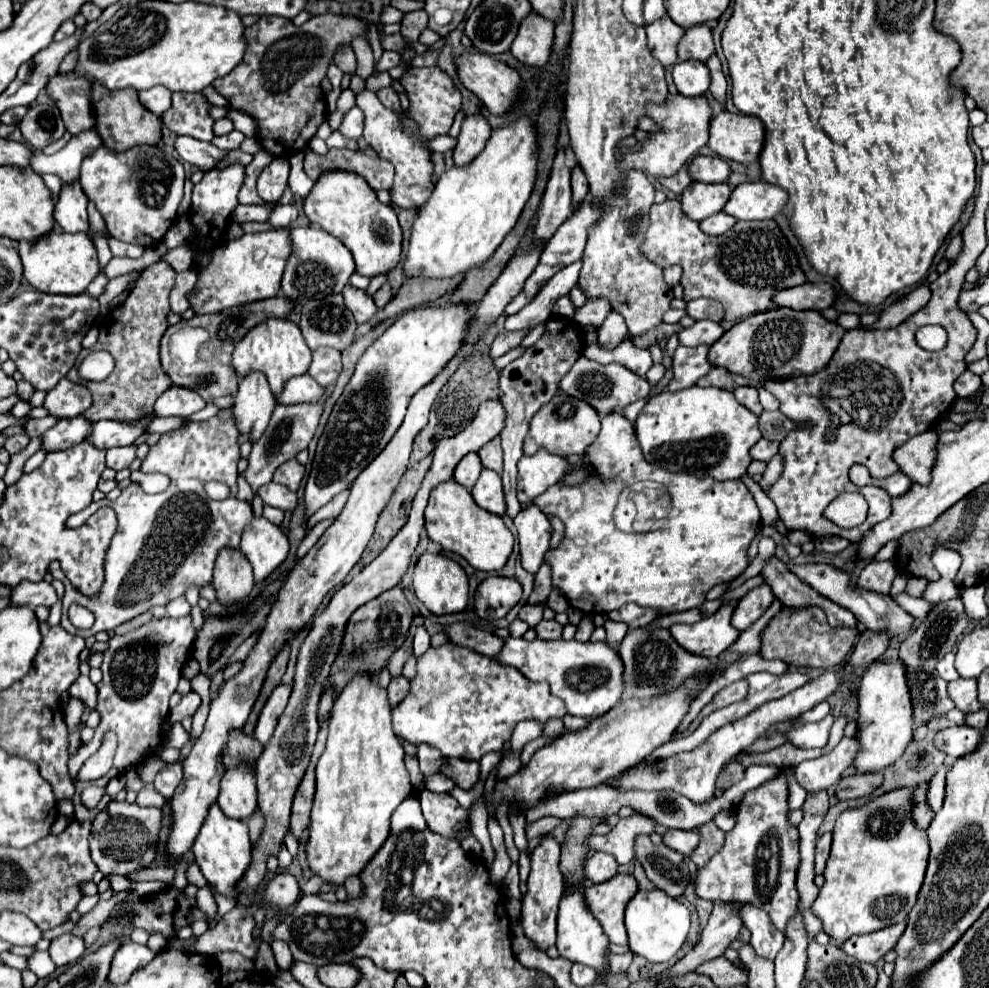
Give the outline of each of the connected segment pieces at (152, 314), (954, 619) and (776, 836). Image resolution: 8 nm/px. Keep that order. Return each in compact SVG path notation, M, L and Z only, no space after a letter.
M157 261L149 265L141 277L137 279L135 287L131 289L129 297L123 305L115 307L105 315L101 323L101 333L97 343L89 351L109 351L115 359L115 369L105 381L85 381L79 379L77 367L81 365L81 357L67 373L67 379L73 383L81 383L91 391L93 405L85 413L87 421L99 421L99 419L111 419L119 423L133 425L137 421L143 421L151 411L155 399L171 387L169 377L161 369L159 361L159 339L163 337L167 329L167 313L169 309L169 291L175 283L175 271L169 263Z
M959 589L959 593L953 599L935 603L933 609L929 611L929 615L923 619L923 623L917 629L913 629L907 635L907 639L903 639L901 649L899 649L899 657L905 663L907 675L909 675L909 689L913 695L913 715L921 723L941 717L943 713L947 713L955 707L947 693L947 683L937 675L935 665L937 665L937 659L941 659L949 651L953 651L959 635L965 631L965 627L971 621L971 617L967 617L967 613L965 613L961 593L963 591Z
M779 773L773 779L765 781L765 785L747 791L747 797L743 797L743 801L737 807L737 823L735 827L725 835L725 843L723 847L713 855L713 859L709 859L709 863L705 867L697 867L697 875L693 877L693 885L695 885L695 893L703 899L749 899L749 903L757 903L757 907L761 907L763 911L769 913L773 925L779 931L785 931L789 919L795 915L797 911L797 901L799 901L799 893L795 887L795 877L797 877L797 867L799 867L799 831L797 827L793 827L787 819L789 813L789 805L787 805L787 797L789 797L789 789L787 789L787 775Z

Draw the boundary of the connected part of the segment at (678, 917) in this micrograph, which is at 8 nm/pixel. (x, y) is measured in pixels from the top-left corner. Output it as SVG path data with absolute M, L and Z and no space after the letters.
M639 891L625 909L629 949L649 963L665 963L681 949L689 933L689 909L665 891Z

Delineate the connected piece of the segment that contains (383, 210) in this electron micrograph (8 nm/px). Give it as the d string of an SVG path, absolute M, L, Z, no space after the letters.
M325 175L307 195L303 209L313 225L329 231L349 247L359 275L387 275L399 265L403 237L397 213L391 205L383 205L375 191L363 179L357 179L357 175Z

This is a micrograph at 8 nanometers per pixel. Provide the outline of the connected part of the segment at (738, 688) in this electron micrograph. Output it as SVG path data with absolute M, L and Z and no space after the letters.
M741 679L741 681L735 681L735 683L731 683L731 685L727 685L727 687L723 687L715 697L713 697L713 701L711 703L707 703L703 709L701 709L701 713L697 715L697 719L691 723L691 727L685 731L685 735L689 735L699 723L701 723L701 719L705 717L705 715L709 715L709 713L713 713L715 709L721 709L721 707L727 707L727 705L731 705L731 703L737 703L737 701L741 701L741 699L745 699L745 689L747 689L747 683Z

